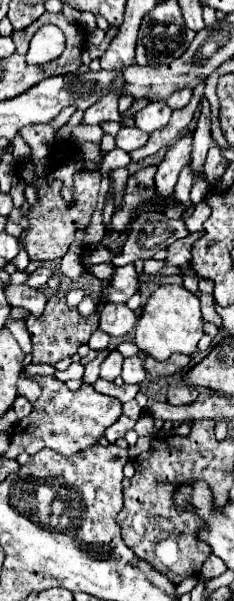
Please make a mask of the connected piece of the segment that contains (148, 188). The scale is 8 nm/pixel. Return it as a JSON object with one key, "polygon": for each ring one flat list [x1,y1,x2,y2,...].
{"polygon":[[158,166,140,168,136,174,128,178,122,206,114,212,110,228,116,232,124,232,128,224,132,224,144,212,164,212,166,204,174,204,174,196,160,196,156,192,156,174]]}

